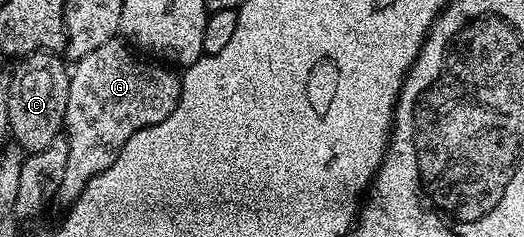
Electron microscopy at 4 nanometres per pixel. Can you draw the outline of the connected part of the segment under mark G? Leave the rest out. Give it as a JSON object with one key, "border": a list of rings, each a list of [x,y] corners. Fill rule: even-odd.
{"border":[[[110,41],[99,45],[99,49],[91,49],[91,53],[76,60],[69,77],[69,96],[63,128],[67,141],[67,169],[63,169],[63,181],[59,192],[60,198],[63,197],[66,201],[77,199],[81,195],[81,190],[96,175],[110,167],[123,149],[123,145],[136,131],[163,121],[173,112],[175,105],[181,99],[181,75],[173,72],[176,70],[160,62],[150,61],[140,54],[132,55],[128,51],[130,48],[124,42],[121,42],[122,44],[117,42]]]}

